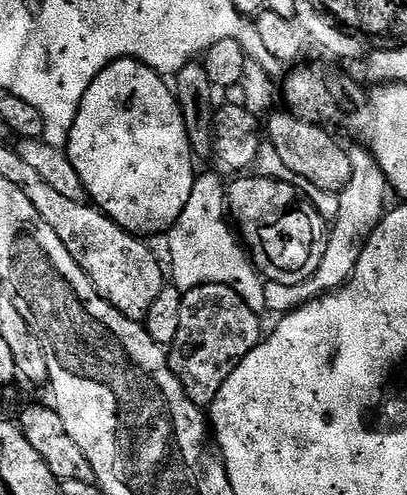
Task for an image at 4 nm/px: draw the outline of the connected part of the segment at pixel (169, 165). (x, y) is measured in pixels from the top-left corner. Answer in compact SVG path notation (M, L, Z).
M119 58L117 62L110 63L94 80L94 84L90 84L90 88L86 88L86 96L82 96L80 99L78 116L74 120L74 128L70 132L70 140L66 147L67 156L74 164L74 172L78 172L78 176L84 185L84 193L91 199L96 209L102 211L107 218L111 218L113 222L119 224L128 233L137 236L156 234L159 230L165 229L164 231L167 231L169 228L175 226L181 212L186 208L186 200L190 200L190 192L194 188L198 177L198 170L192 167L194 155L192 153L192 145L188 139L188 133L186 132L184 117L180 111L180 105L176 102L173 87L169 83L167 86L164 82L167 81L165 81L157 70L152 70L146 64L142 64L133 58Z

